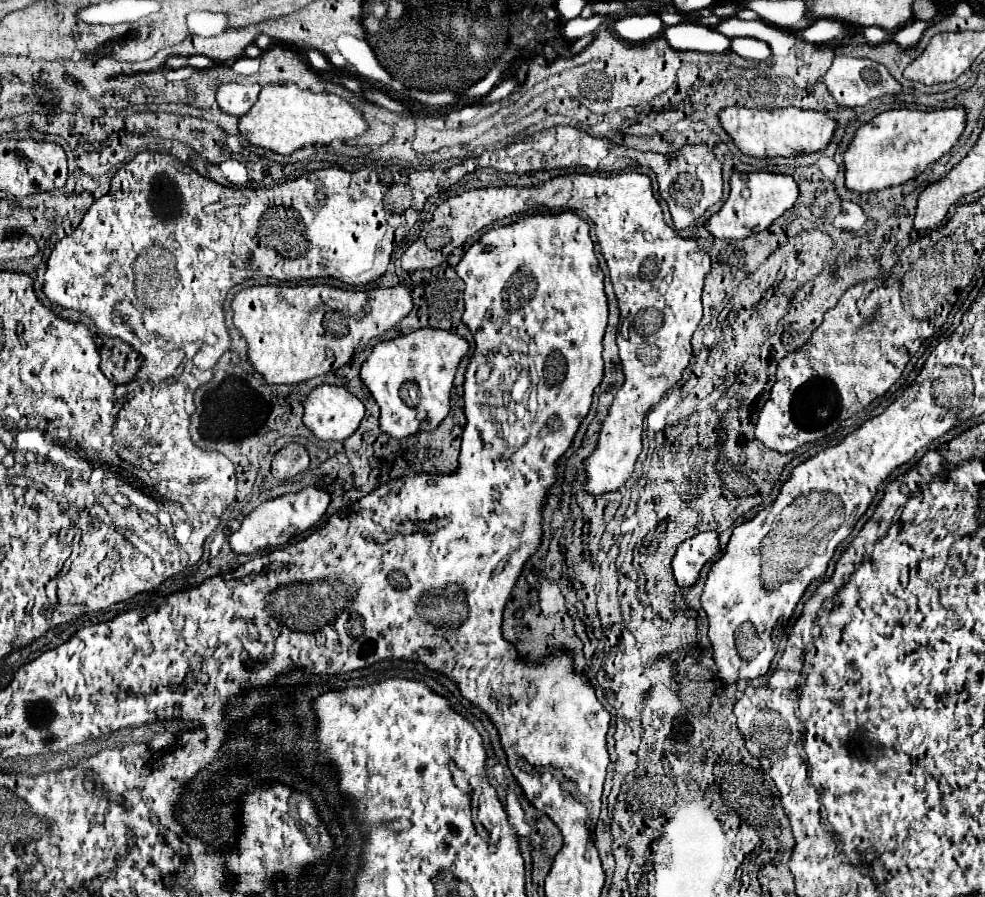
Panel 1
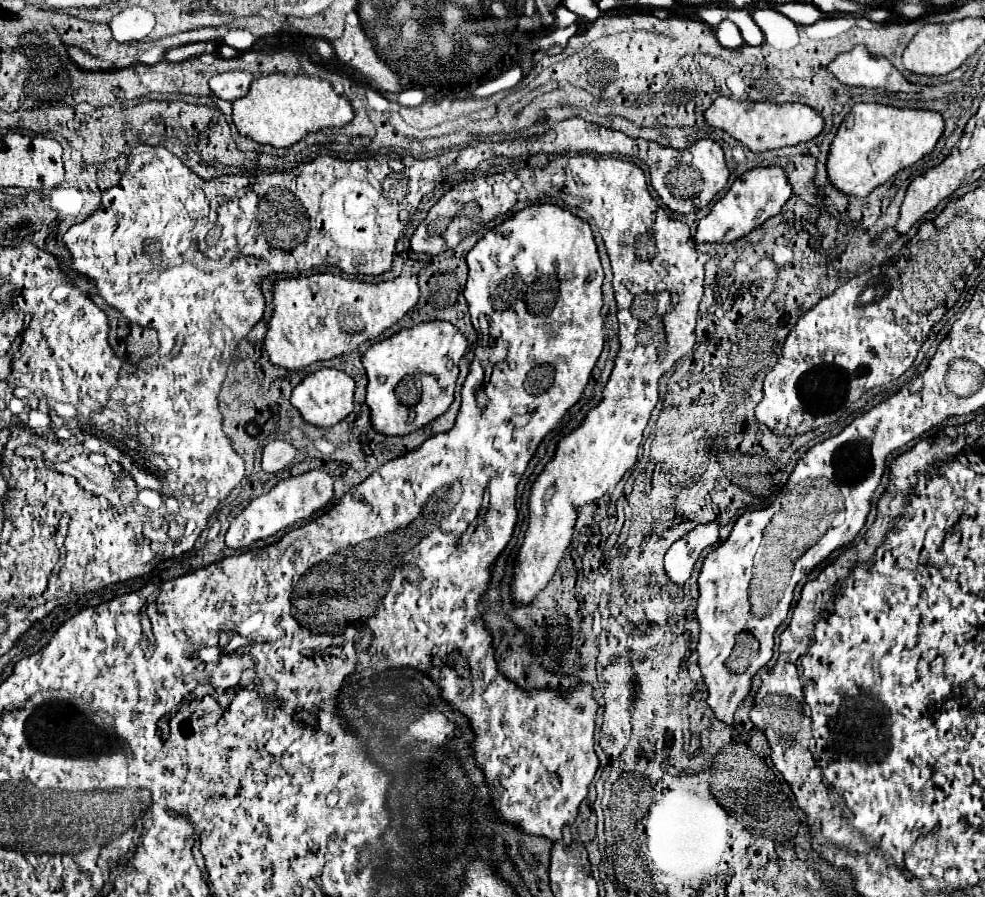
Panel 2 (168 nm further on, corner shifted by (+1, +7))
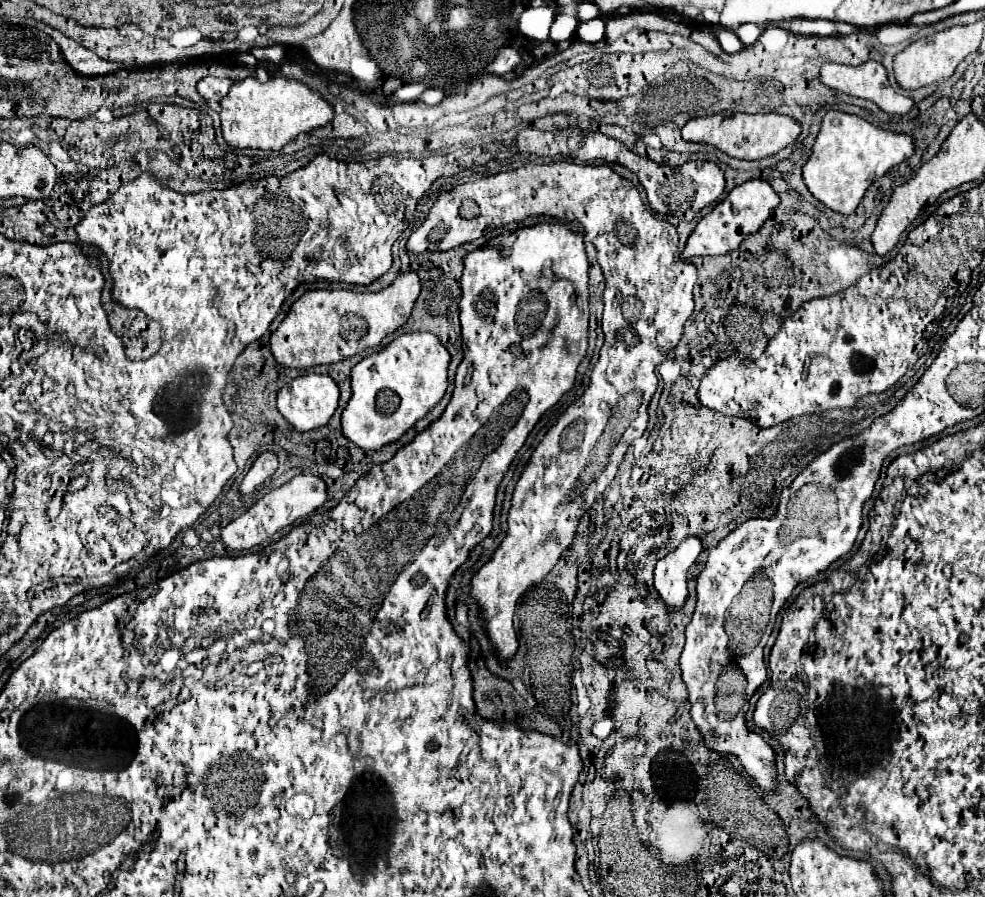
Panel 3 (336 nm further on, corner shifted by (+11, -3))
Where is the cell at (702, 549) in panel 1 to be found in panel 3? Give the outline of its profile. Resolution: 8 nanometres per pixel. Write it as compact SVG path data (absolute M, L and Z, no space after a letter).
M689 536L655 566L655 590L667 608L679 610L687 600L687 572L701 552L701 540Z

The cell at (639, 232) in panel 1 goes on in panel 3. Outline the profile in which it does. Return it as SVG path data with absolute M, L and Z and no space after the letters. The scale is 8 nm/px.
M553 162L550 164L529 164L517 170L499 172L495 176L481 178L457 186L449 192L441 192L429 210L425 222L409 236L407 250L411 252L441 252L473 242L487 234L491 228L501 228L509 222L521 222L527 216L547 214L563 222L577 220L583 232L597 248L597 262L605 276L603 294L603 334L605 342L599 352L599 360L591 372L587 390L561 414L555 426L549 428L541 444L535 448L527 466L523 468L511 498L511 508L507 516L507 536L493 552L491 560L483 564L471 578L469 596L483 608L483 626L493 648L493 654L505 664L509 662L517 648L517 634L513 628L513 614L517 600L527 592L531 584L539 584L551 568L561 558L563 550L575 538L577 524L581 516L593 506L595 498L613 482L617 468L633 444L635 438L643 436L647 428L647 406L657 390L655 366L665 360L667 352L679 344L683 336L683 324L693 312L693 286L697 280L697 268L677 262L677 230L667 220L657 220L641 200L641 194L631 180L621 178L609 166L575 164L575 162Z

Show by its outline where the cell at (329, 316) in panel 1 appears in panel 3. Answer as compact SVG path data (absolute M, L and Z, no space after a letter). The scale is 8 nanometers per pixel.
M405 272L379 292L351 290L311 290L305 292L289 310L281 326L271 334L271 350L281 366L305 370L317 364L341 362L357 352L379 346L385 336L403 326L421 292L417 272Z

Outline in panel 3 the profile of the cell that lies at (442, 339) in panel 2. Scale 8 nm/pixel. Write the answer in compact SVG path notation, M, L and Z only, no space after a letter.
M431 332L395 338L383 350L363 358L351 370L353 396L343 410L343 434L363 450L379 450L401 438L445 394L449 352Z

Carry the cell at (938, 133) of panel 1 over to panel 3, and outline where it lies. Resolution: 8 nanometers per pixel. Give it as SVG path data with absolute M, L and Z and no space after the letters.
M831 110L821 120L821 130L811 156L803 166L803 180L809 192L827 208L839 214L851 214L861 202L865 190L887 170L907 160L913 150L913 140L907 134L881 130L859 116Z

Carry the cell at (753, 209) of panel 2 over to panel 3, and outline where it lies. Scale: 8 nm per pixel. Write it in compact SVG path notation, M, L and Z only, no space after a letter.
M749 180L741 186L735 186L723 202L719 202L707 216L701 218L697 228L691 232L685 250L681 252L683 258L691 256L721 256L739 248L739 244L753 232L761 228L761 224L769 218L773 208L779 206L779 196L773 188L763 180Z

